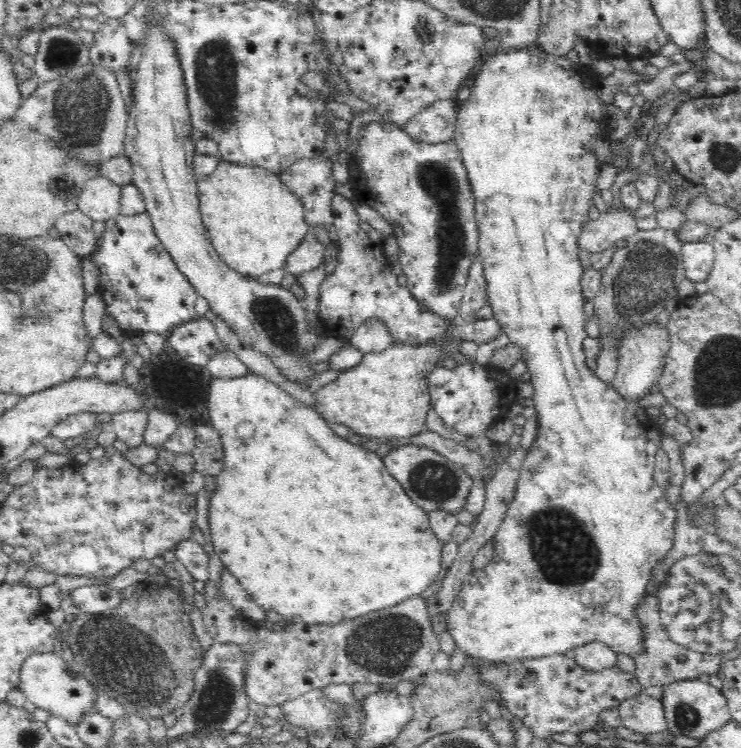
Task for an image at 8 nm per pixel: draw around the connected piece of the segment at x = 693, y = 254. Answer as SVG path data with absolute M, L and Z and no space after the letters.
M686 242L681 249L685 276L692 283L706 281L712 271L715 249L708 242Z

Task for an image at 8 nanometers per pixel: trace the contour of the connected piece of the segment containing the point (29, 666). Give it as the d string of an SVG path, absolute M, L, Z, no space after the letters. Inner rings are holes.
M56 652L31 654L24 660L19 676L18 689L30 703L52 712L53 716L66 720L73 727L78 724L82 714L95 708L97 690L80 672L70 671L68 664Z

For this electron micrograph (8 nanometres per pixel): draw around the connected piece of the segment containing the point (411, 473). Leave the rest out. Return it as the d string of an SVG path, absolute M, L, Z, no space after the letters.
M414 443L392 448L382 457L390 474L400 481L400 485L410 495L414 503L421 506L427 513L430 510L446 509L450 513L456 514L464 508L465 500L475 481L468 476L467 472L464 472L460 464L451 462L434 449Z

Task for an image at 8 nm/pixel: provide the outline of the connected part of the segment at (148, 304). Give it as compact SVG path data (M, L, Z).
M147 212L138 215L118 214L106 220L104 226L102 236L97 238L98 250L91 255L92 264L100 276L96 293L106 303L105 314L110 315L122 332L125 334L155 333L167 336L177 326L199 317L196 313L196 298L199 294L173 262L171 254L160 243Z

